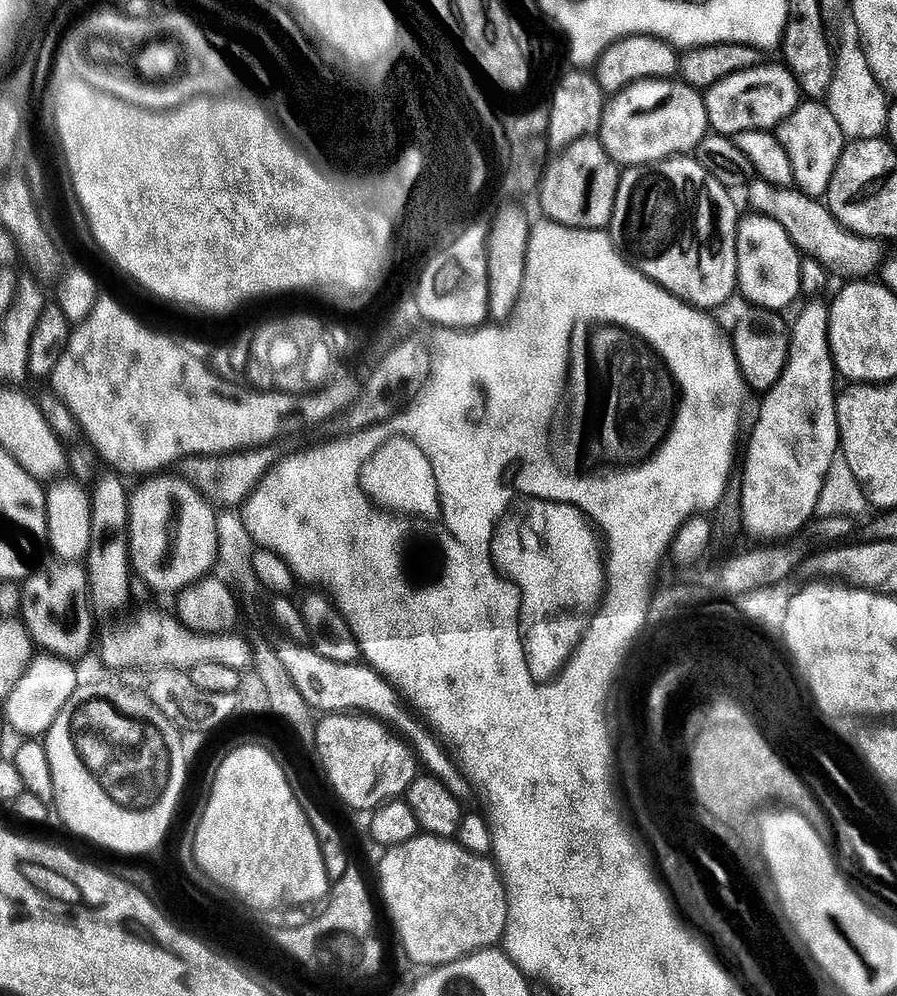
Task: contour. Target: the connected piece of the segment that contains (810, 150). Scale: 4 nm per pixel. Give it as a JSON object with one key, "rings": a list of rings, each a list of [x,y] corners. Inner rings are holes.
{"rings":[[[801,102],[780,123],[778,135],[782,146],[786,146],[786,154],[790,154],[790,166],[794,166],[795,187],[807,196],[823,197],[846,147],[842,129],[834,115],[830,114],[827,103]]]}

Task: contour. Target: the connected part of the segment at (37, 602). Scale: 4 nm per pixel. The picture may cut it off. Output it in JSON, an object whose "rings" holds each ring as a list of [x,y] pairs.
{"rings":[[[57,559],[55,561],[57,564],[52,564],[49,568],[40,568],[28,581],[23,581],[22,587],[24,593],[22,594],[22,602],[20,603],[19,615],[24,621],[24,625],[28,627],[28,632],[32,636],[33,645],[37,649],[43,650],[45,653],[51,654],[53,656],[61,656],[64,660],[71,660],[73,662],[80,662],[80,659],[87,654],[88,650],[93,649],[94,646],[94,636],[92,640],[92,608],[94,609],[94,601],[92,599],[92,583],[88,577],[88,569],[83,563],[74,560],[64,560]]]}

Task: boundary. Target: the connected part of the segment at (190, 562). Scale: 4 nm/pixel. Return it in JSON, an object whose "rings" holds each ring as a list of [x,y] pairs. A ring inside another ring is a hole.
{"rings":[[[152,474],[141,479],[128,501],[128,543],[130,559],[137,577],[140,576],[156,592],[178,594],[196,581],[204,579],[217,567],[218,526],[217,509],[202,495],[191,480],[183,475]]]}

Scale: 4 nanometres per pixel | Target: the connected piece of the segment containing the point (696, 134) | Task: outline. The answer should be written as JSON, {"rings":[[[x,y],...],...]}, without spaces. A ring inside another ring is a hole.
{"rings":[[[639,80],[607,101],[598,139],[621,166],[653,164],[669,156],[688,154],[709,135],[704,97],[689,84],[667,80]]]}

